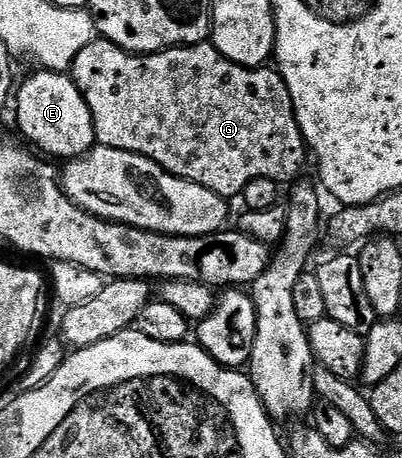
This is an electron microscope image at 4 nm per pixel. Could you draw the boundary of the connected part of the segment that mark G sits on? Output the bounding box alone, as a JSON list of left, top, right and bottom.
[69,37,309,201]

